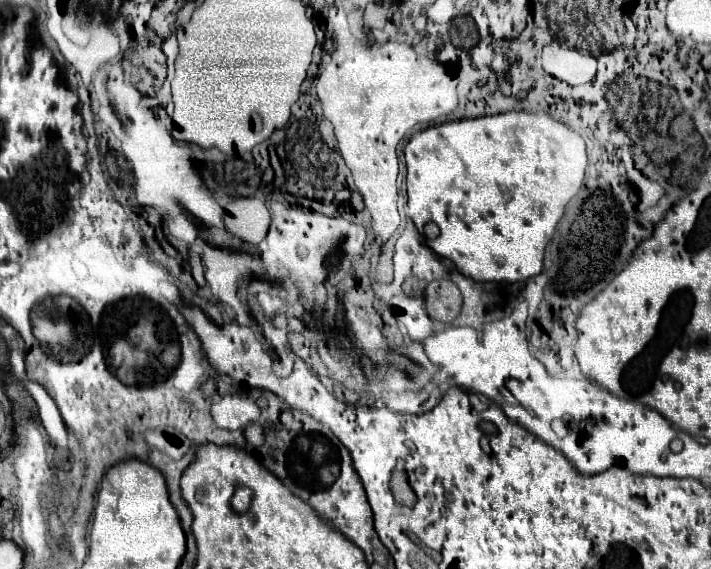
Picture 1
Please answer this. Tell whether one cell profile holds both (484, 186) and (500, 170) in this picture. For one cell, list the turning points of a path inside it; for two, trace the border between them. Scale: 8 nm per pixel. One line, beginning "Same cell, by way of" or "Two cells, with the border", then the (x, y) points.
Same cell, by way of (488, 176)

